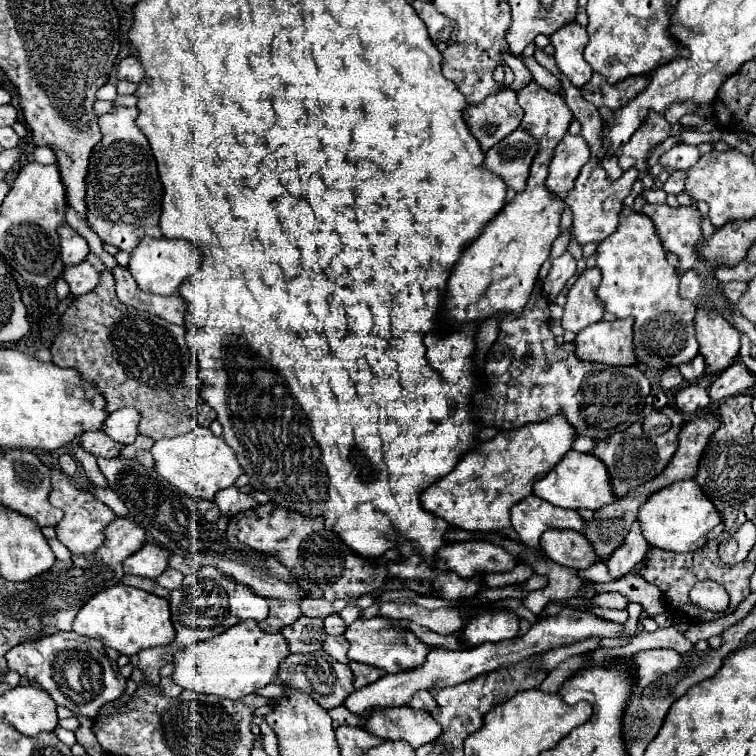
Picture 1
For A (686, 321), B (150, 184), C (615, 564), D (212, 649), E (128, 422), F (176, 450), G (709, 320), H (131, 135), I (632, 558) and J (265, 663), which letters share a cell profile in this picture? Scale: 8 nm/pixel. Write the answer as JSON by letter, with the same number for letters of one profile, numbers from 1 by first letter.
{"A":1,"B":2,"C":3,"D":4,"E":5,"F":6,"G":7,"H":2,"I":3,"J":4}

